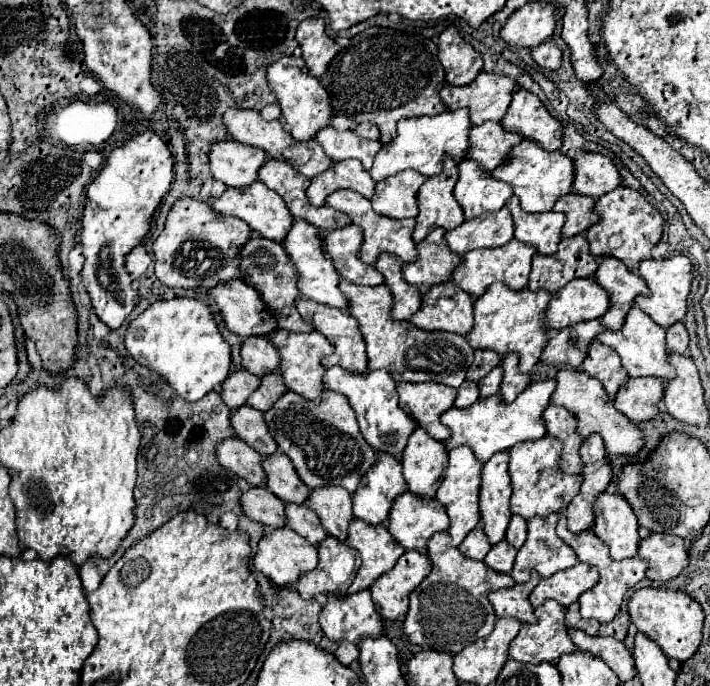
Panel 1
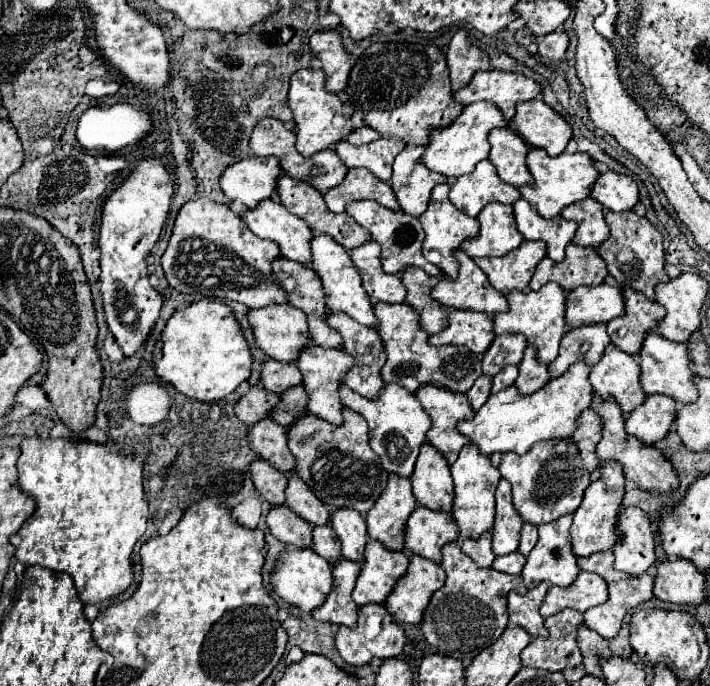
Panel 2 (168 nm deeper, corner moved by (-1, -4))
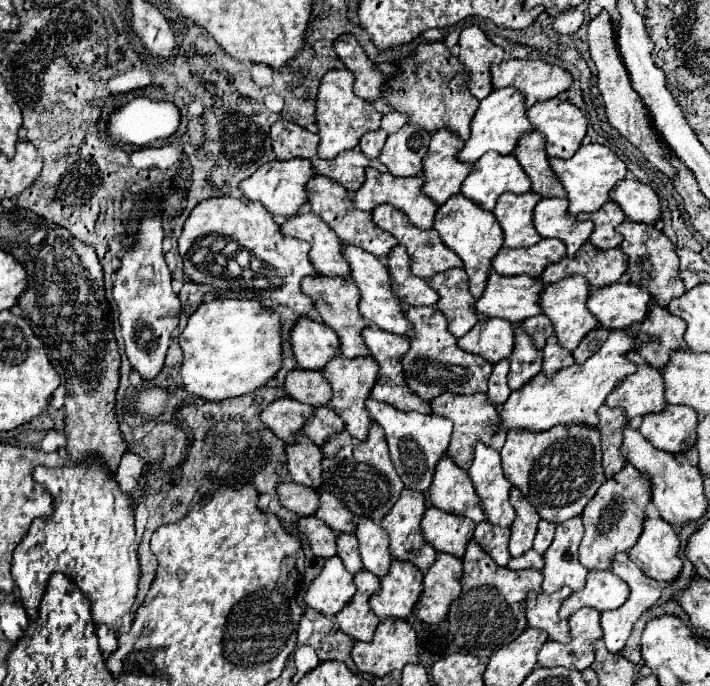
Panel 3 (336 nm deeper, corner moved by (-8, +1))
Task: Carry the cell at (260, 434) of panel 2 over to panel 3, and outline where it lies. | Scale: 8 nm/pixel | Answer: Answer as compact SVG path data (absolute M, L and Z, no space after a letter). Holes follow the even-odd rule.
M299 434L297 444L287 446L287 468L293 482L309 486L313 490L321 488L321 450L307 436Z

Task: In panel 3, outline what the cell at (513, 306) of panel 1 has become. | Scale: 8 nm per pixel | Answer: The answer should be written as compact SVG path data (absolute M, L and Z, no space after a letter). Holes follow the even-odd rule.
M571 276L565 278L557 284L547 286L541 292L541 310L545 316L551 318L553 326L555 326L555 336L559 338L559 346L567 348L567 350L575 350L579 346L579 340L583 340L583 336L587 336L595 326L599 326L597 318L587 310L587 298L589 298L589 282L583 276Z

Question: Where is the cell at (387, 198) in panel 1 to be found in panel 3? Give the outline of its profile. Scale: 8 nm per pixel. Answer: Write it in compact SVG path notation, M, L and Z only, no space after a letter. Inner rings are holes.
M447 128L437 130L431 138L429 154L423 162L423 190L437 204L445 204L449 196L457 196L465 176L473 170L473 164L457 160L457 152L461 152L463 146L465 142Z

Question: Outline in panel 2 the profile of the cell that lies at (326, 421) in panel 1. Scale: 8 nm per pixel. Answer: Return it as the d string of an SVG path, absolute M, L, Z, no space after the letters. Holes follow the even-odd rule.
M346 407L342 409L342 417L342 425L332 425L312 413L300 415L288 427L288 447L296 459L298 477L316 497L320 497L320 501L330 507L352 507L366 515L386 487L388 473L382 469L380 459L368 445L366 421Z

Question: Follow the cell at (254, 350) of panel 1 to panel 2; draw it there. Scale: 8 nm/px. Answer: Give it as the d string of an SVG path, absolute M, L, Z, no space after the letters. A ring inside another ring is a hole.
M272 357L264 359L262 371L260 371L260 383L264 385L266 391L282 393L284 389L288 389L292 385L300 385L300 381L302 381L302 377L294 363L274 361Z

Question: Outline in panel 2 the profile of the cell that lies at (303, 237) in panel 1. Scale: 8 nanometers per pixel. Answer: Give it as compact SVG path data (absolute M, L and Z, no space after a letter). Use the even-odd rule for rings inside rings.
M314 235L312 241L310 241L310 249L312 249L310 267L314 269L314 273L322 281L322 289L326 293L326 307L332 313L340 313L340 311L348 313L352 319L356 319L358 323L362 323L366 327L376 327L376 323L374 323L376 317L372 313L372 303L370 303L370 299L368 299L368 295L366 295L366 291L362 287L360 275L354 269L348 251L328 235Z

